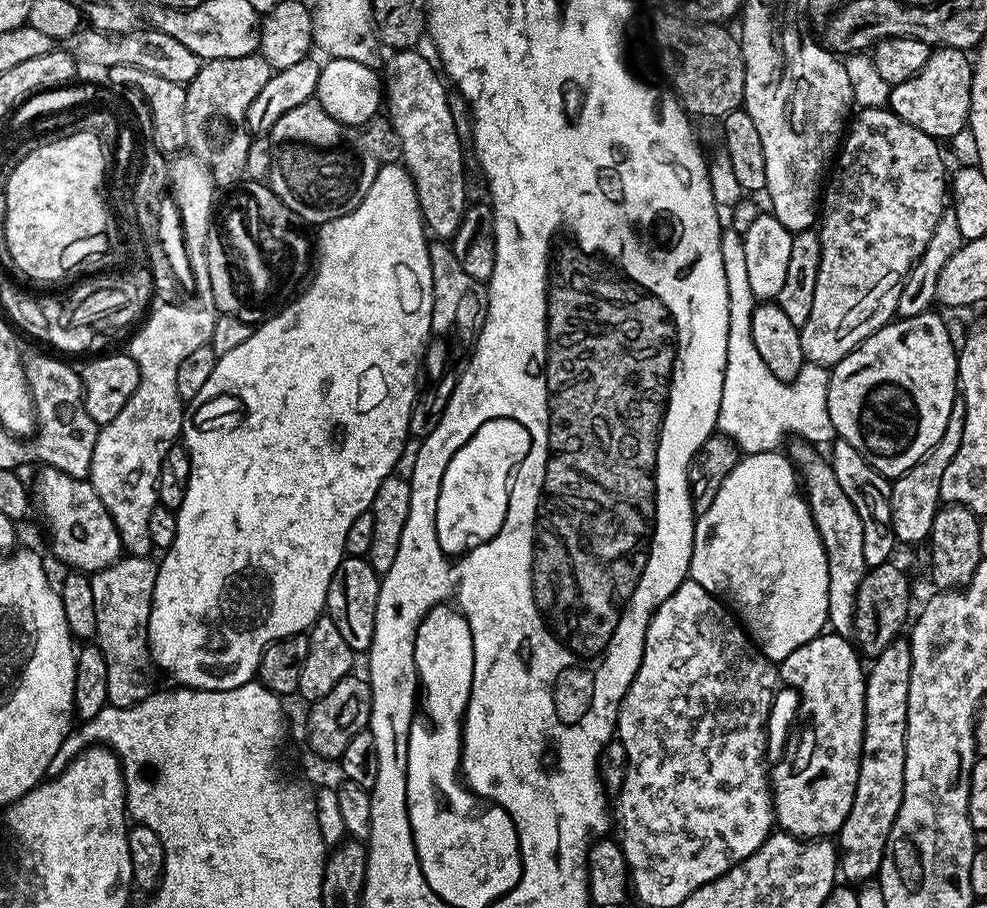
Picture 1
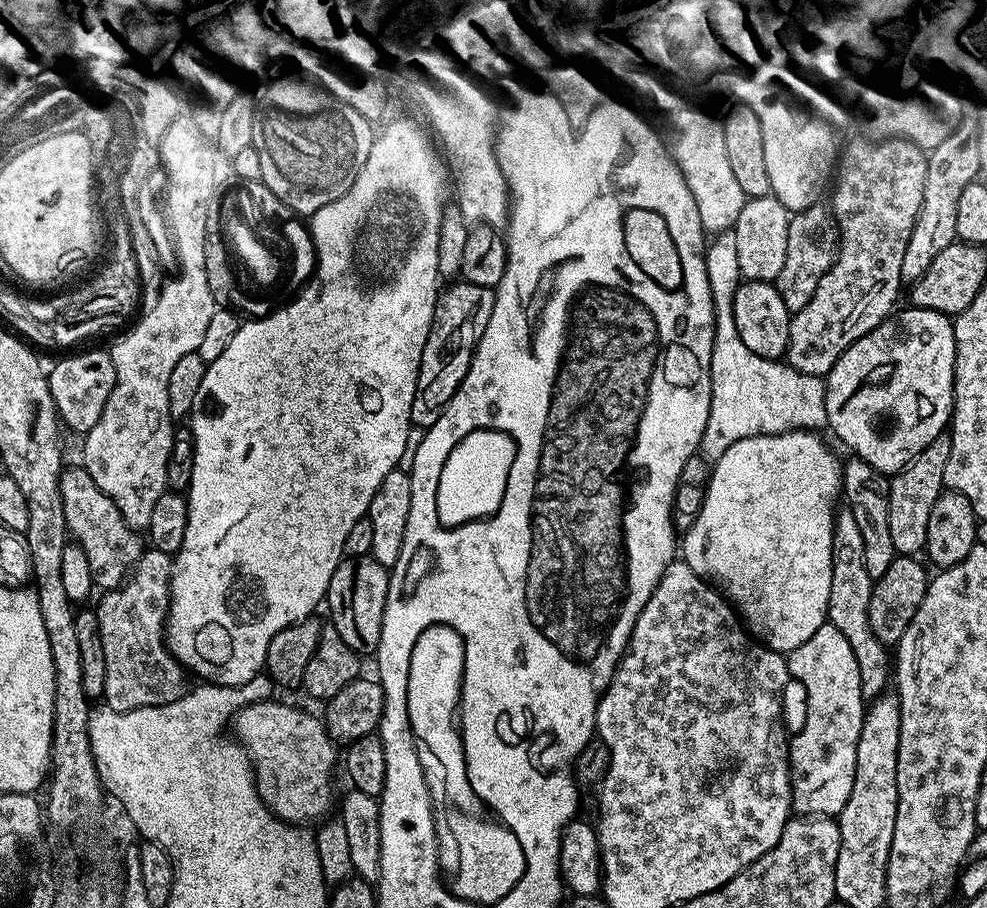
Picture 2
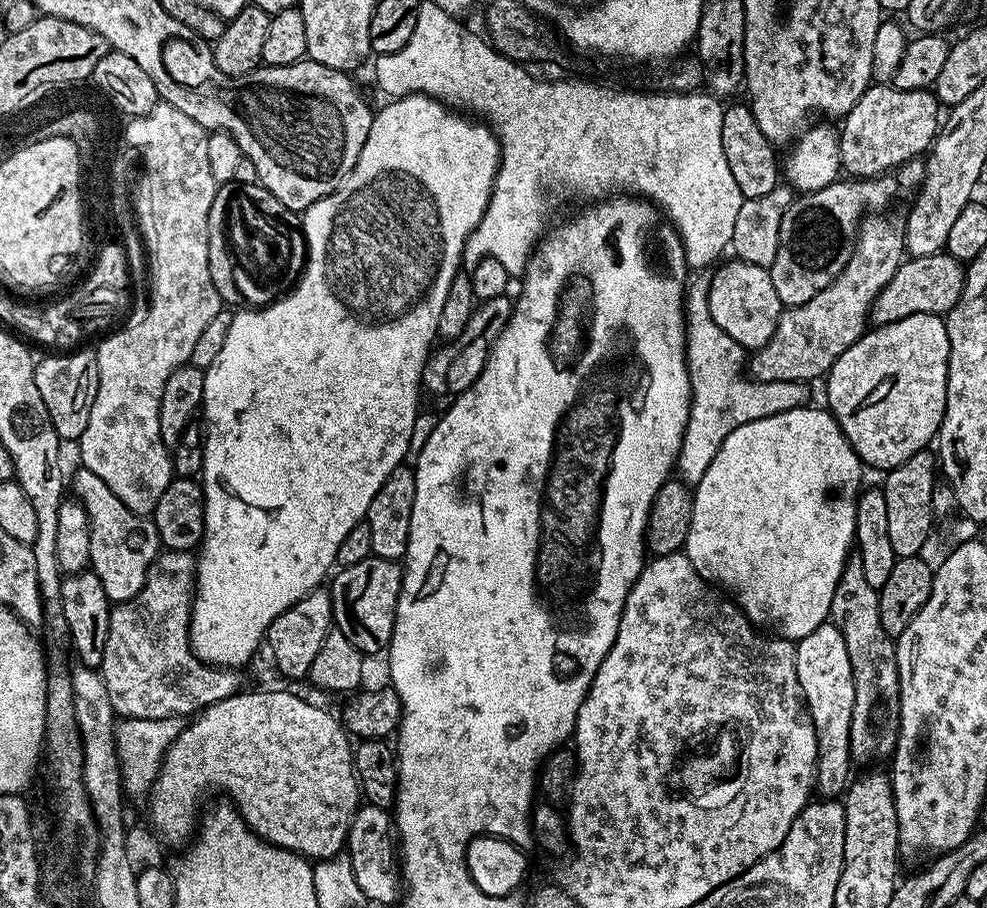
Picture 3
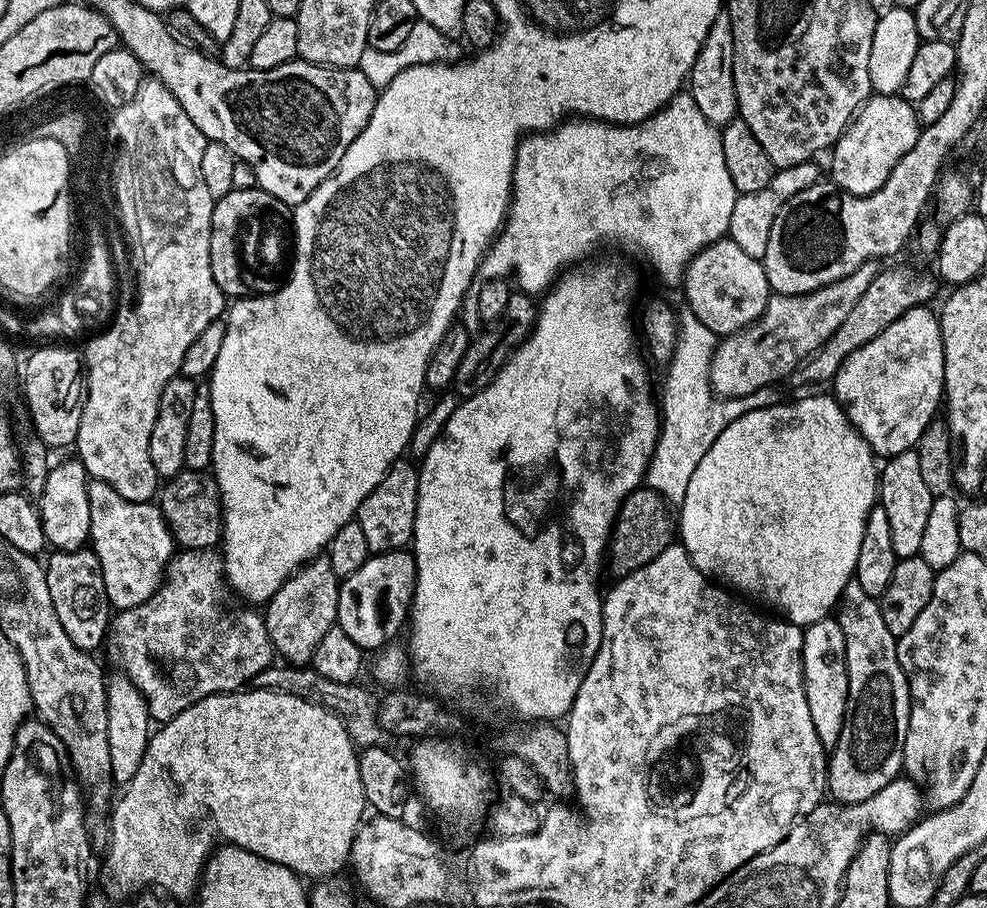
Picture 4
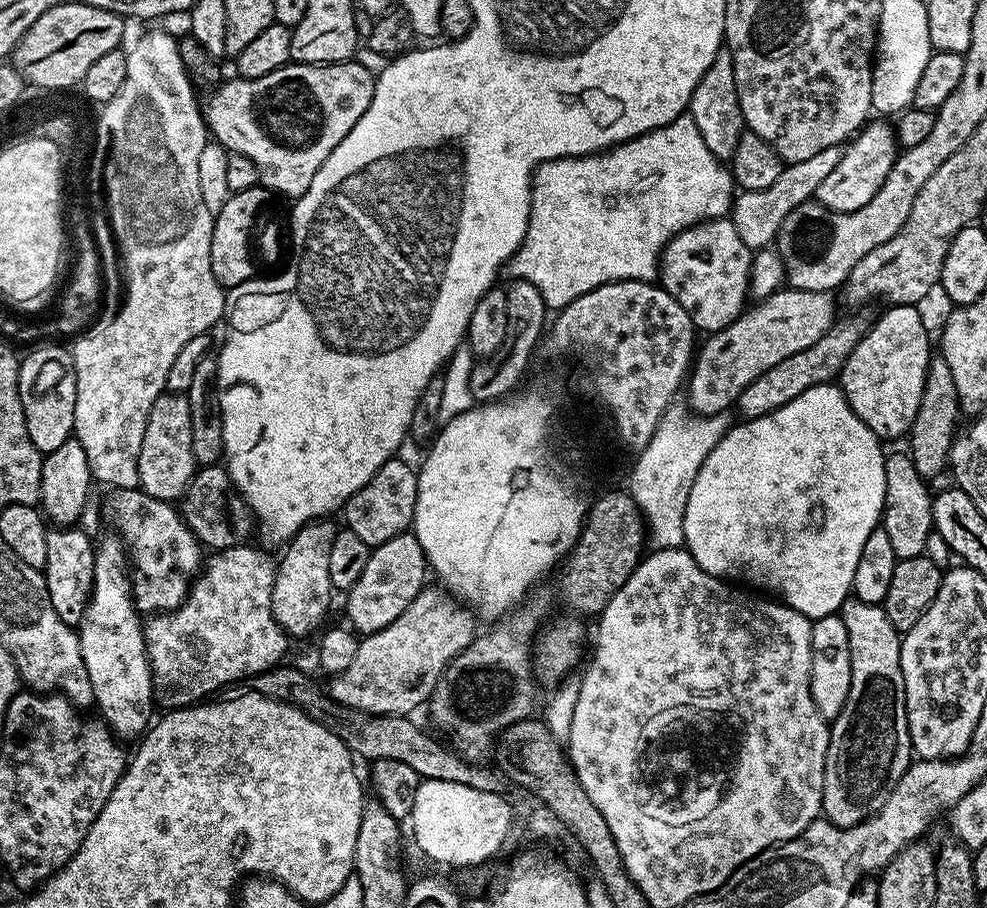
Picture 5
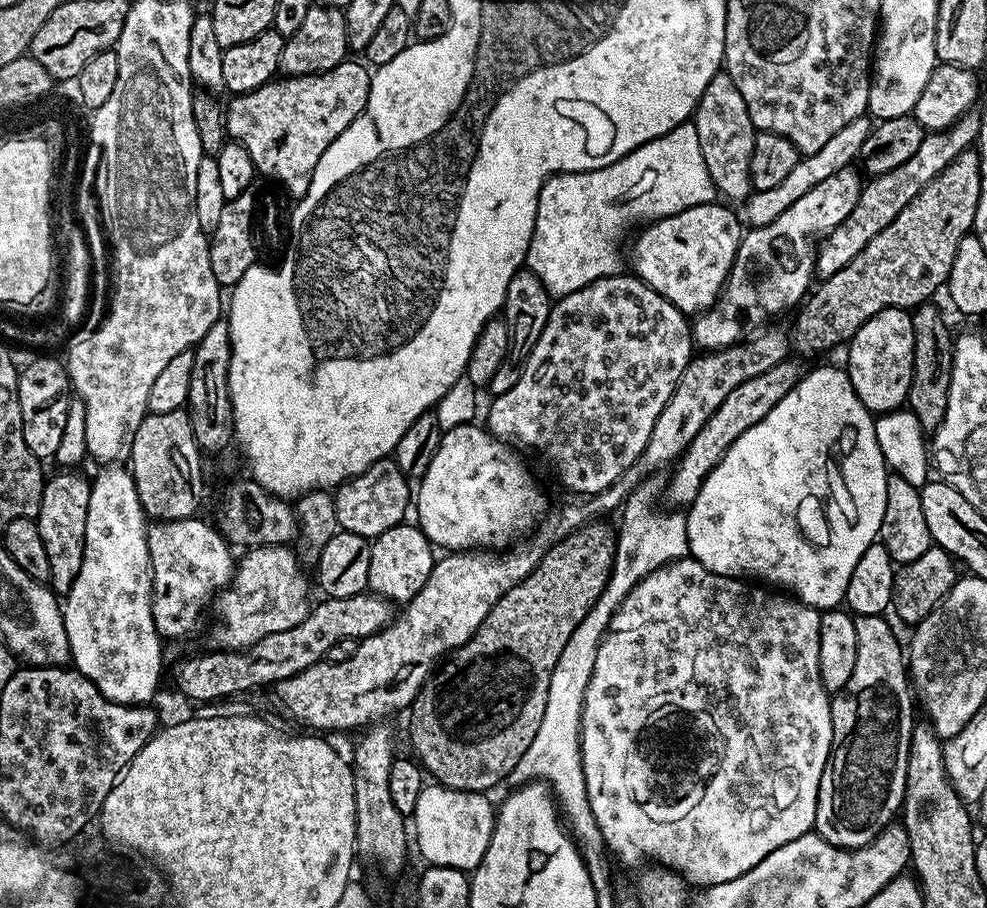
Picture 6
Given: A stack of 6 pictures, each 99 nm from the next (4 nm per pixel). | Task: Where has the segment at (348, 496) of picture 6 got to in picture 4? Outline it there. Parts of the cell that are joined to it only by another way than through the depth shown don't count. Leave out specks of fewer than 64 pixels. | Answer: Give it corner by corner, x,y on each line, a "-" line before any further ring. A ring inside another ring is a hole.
401,458
392,463
390,470
386,470
382,482
378,482
378,486
374,486
374,490
362,498
362,506
358,506
354,519
358,526
362,526
369,553
399,552
413,543
419,485
417,465
411,459

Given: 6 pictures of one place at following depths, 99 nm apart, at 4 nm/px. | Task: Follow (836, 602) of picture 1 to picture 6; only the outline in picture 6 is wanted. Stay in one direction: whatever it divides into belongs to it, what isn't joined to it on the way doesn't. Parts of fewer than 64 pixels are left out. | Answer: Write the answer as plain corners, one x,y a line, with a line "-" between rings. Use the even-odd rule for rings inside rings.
884,616
855,617
858,659
854,661
854,674
850,674
850,682
846,682
844,691
831,697
832,755
826,771
822,774
818,790
814,831
835,848
861,848
870,844
883,828
887,828
897,819
904,803
908,747
914,727
914,696
910,691
910,677
902,640
900,644
895,630
886,621

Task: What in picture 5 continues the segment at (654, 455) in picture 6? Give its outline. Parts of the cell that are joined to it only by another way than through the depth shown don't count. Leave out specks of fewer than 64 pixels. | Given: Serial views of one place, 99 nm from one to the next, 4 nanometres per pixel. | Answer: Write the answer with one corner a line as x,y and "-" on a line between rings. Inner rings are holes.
785,286
779,292
770,294
762,301
753,303
730,326
711,333
704,345
699,345
694,359
690,365
690,375
686,380
686,392
688,388
688,400
691,411
698,416
719,416
727,413
736,400
754,382
754,378
762,378
770,366
778,366
778,362
790,358
790,354
798,354
798,350
806,350
826,334
838,319
836,312
836,300
832,292
811,292
810,290
798,290
791,286
-
435,587
421,588
390,626
369,632
360,640
354,662
331,677
332,685
326,688
329,697
342,707
380,716
407,717
419,704
427,705
448,663
478,635
473,609
443,587

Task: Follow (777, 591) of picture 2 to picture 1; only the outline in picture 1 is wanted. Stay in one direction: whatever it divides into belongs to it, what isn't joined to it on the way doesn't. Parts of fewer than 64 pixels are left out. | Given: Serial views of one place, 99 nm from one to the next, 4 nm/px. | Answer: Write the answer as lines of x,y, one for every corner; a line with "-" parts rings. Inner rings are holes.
775,450
752,455
741,455
730,474
721,482
720,489
714,495
714,502
710,508
703,510
695,517
696,529
694,530
694,542
692,543
692,557
688,574
691,580
698,582
698,586
706,589
711,596
723,602
734,613
737,621
748,633
753,644
759,648
760,653
766,659
773,662
785,660
798,646
806,646
816,636
825,631
824,624
829,623
828,618
828,567
826,566
826,550
822,546
822,538
814,526
814,518
810,514
810,506
804,498
802,485
797,477
796,468
783,451

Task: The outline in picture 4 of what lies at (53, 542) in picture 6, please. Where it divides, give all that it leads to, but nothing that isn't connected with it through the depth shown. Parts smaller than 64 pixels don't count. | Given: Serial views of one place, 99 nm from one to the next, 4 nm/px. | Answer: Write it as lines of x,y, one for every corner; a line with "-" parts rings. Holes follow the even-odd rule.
88,546
76,549
73,552
56,550
52,554
53,556
46,560
44,573
46,574
46,586
50,586
50,598
54,602
54,614
58,614
58,622
62,622
62,630
66,630
70,642
74,642
74,646
78,646
80,652
95,653
96,648
106,644
110,636
110,605
100,560

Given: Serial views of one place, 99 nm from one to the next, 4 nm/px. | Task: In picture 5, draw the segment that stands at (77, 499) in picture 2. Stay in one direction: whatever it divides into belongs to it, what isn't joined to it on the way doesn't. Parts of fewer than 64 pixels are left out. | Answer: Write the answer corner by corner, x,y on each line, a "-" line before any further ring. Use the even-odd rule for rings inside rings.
114,488
107,494
108,520
120,531
118,536
130,561
132,600
137,612
174,611
188,597
188,590
202,567
202,546
169,501
154,498
139,488

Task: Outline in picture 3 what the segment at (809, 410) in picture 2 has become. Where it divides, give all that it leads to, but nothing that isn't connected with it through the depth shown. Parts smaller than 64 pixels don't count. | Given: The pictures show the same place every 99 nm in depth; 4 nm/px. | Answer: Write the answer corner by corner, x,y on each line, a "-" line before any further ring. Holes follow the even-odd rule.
696,274
686,284
686,359
688,361
688,378
692,387
692,399
688,406
688,421
682,438
680,454
676,457
676,468
679,479
694,486
706,474
706,466
714,462
714,454
726,442
726,438
738,426
746,422
754,422
758,418
766,418
770,414
782,414
786,410
794,410
805,403
804,388
801,382
764,382
740,377
740,363
746,360
746,350
722,326
718,326
708,313
709,277

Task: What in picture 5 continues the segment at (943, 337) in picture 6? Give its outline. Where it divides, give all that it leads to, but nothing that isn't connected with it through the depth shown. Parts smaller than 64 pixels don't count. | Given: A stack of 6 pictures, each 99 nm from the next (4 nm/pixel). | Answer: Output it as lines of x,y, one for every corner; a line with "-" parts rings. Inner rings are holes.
938,354
933,355
926,370
926,386
922,386
922,402
918,402
918,414
914,414
914,422
906,437
906,451
914,462
914,470
922,474
929,482
935,476
945,475
949,467
948,455
958,435
956,423
962,417
958,386
954,386
954,377
950,375
950,366

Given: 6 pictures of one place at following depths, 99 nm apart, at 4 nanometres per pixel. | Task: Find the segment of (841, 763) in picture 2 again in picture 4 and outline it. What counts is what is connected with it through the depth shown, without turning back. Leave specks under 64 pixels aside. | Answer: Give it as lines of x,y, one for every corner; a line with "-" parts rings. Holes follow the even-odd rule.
825,618
804,628
802,662
806,702
810,702
810,718
814,718
814,730
818,730
820,743
825,749
831,750
838,742
838,734
842,734
842,722
848,701
846,642
835,618

